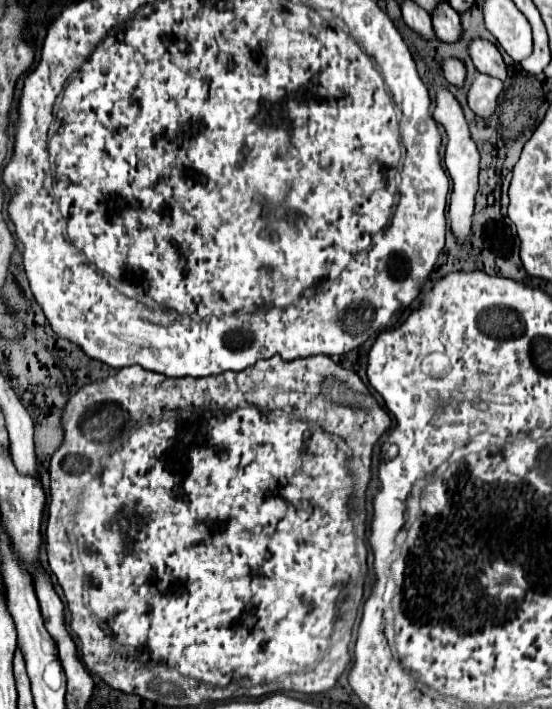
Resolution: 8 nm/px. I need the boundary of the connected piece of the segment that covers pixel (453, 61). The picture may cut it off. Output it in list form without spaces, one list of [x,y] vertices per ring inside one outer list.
[[[445,58],[441,68],[443,68],[443,76],[449,84],[461,86],[465,82],[465,66],[457,58]]]

